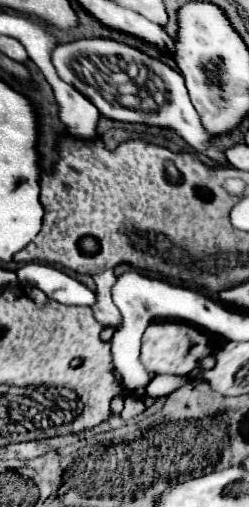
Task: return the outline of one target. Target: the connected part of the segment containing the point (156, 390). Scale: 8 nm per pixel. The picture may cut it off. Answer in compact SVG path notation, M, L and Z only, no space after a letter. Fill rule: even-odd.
M156 376L156 378L148 384L146 392L148 392L152 398L166 396L166 394L170 394L170 392L176 390L176 382L178 382L178 380L176 380L174 376Z

